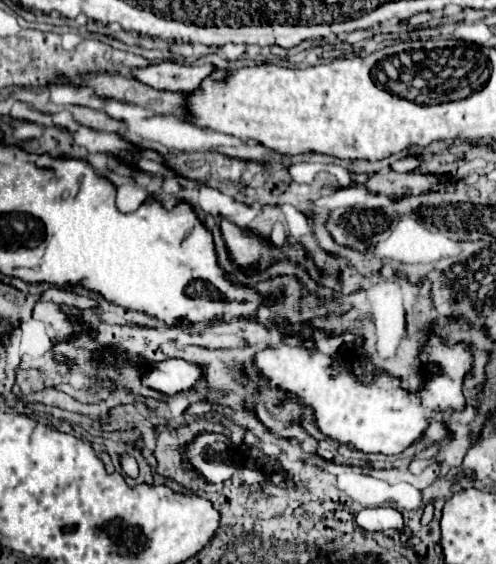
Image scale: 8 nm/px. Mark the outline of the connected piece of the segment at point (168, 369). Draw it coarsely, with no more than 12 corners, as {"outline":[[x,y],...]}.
{"outline":[[184,359],[152,363],[142,385],[176,395],[192,391],[202,367]]}

